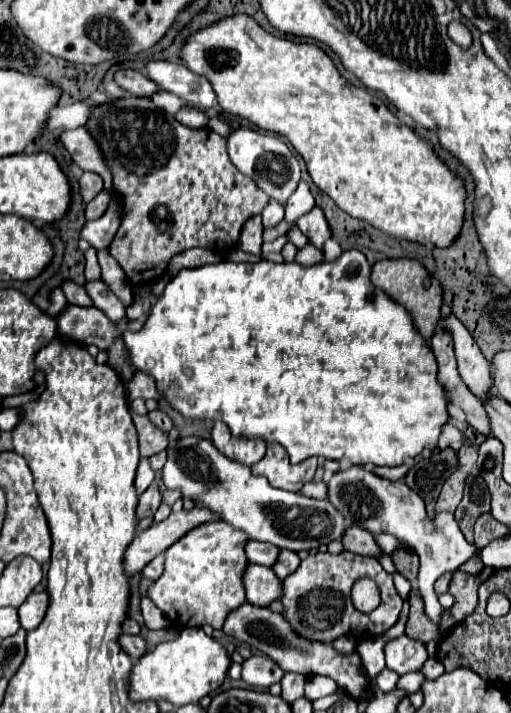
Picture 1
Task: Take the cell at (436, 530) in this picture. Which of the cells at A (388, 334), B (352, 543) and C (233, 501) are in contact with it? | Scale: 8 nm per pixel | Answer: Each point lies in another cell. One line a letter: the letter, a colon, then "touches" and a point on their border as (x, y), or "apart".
A: touches (385, 477)
B: touches (363, 529)
C: touches (338, 511)

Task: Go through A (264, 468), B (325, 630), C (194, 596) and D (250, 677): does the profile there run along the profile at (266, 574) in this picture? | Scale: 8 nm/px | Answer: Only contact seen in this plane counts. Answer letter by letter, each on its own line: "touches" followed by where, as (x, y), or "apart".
A: apart
B: touches (282, 590)
C: touches (243, 582)
D: apart

